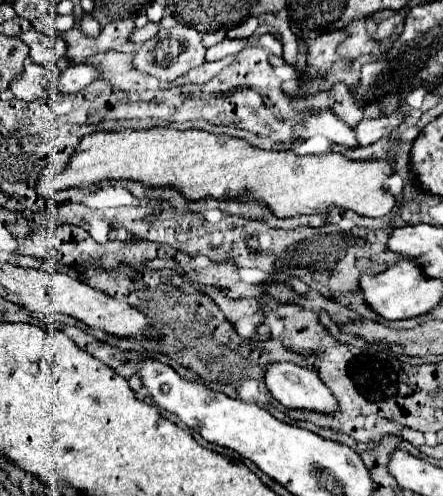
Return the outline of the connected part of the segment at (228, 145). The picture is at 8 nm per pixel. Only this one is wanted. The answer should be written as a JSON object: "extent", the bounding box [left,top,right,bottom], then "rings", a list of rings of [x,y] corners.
{"extent":[36,127,396,219],"rings":[[[156,127],[148,131],[96,131],[84,135],[64,169],[46,165],[40,171],[36,193],[50,199],[64,189],[84,189],[104,179],[116,179],[138,181],[154,189],[172,187],[190,201],[208,197],[264,201],[280,219],[328,213],[334,207],[378,219],[396,205],[396,199],[382,187],[382,181],[390,175],[392,165],[386,161],[350,161],[340,153],[296,157],[290,151],[262,151],[244,139],[228,135]]]}

